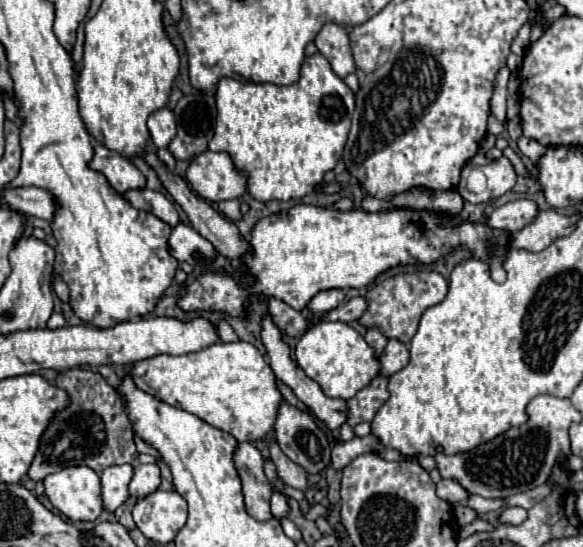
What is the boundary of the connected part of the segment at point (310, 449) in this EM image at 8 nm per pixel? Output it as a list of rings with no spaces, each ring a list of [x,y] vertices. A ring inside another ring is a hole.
[[[282,403],[274,427],[280,449],[306,473],[320,473],[330,463],[330,443],[312,415]]]

